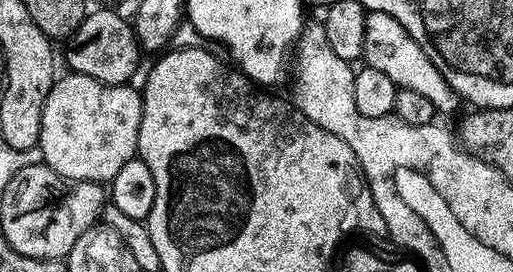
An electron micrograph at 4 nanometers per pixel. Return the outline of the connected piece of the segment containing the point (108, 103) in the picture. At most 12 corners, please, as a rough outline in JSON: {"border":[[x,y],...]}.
{"border":[[57,77],[39,151],[74,182],[137,157],[135,85]]}

